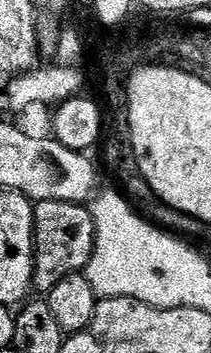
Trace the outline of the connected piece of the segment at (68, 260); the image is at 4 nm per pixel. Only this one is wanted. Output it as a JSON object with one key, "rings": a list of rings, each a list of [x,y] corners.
{"rings":[[[49,202],[35,203],[34,245],[36,248],[36,267],[32,272],[33,287],[40,292],[47,292],[71,274],[84,272],[95,250],[95,222],[87,205],[79,202]]]}

